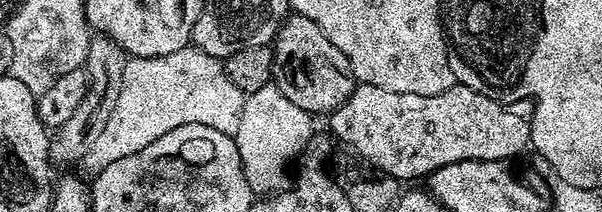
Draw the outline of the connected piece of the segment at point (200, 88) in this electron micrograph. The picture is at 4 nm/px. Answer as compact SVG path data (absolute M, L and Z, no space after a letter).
M188 47L181 51L173 51L173 55L131 57L125 67L125 75L121 75L121 95L117 95L117 107L113 107L109 123L105 123L105 131L101 131L101 136L89 143L89 151L85 151L81 162L81 168L84 169L82 172L94 175L105 171L109 163L117 163L117 159L125 155L137 155L145 147L149 147L153 139L161 139L161 135L173 131L173 127L189 123L213 127L222 134L234 137L238 124L241 123L245 97L246 94L228 78L226 64L220 58L200 49Z

